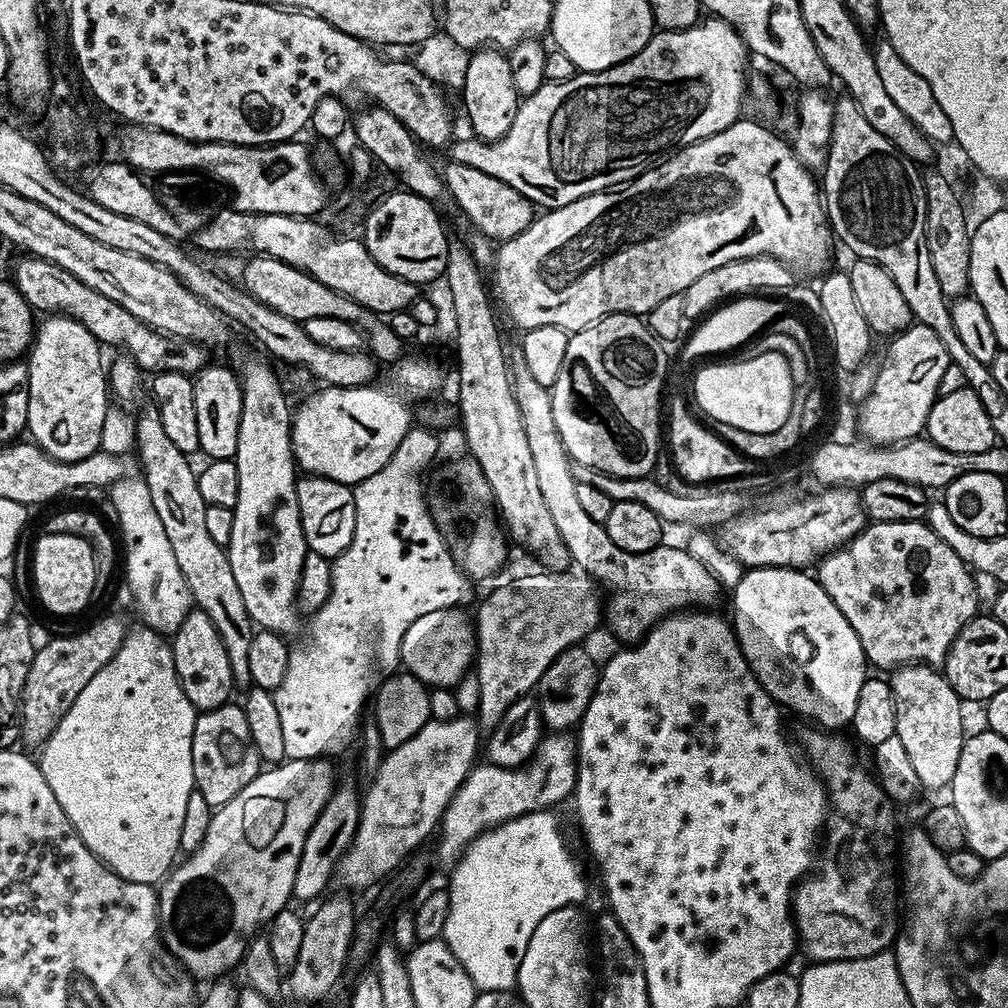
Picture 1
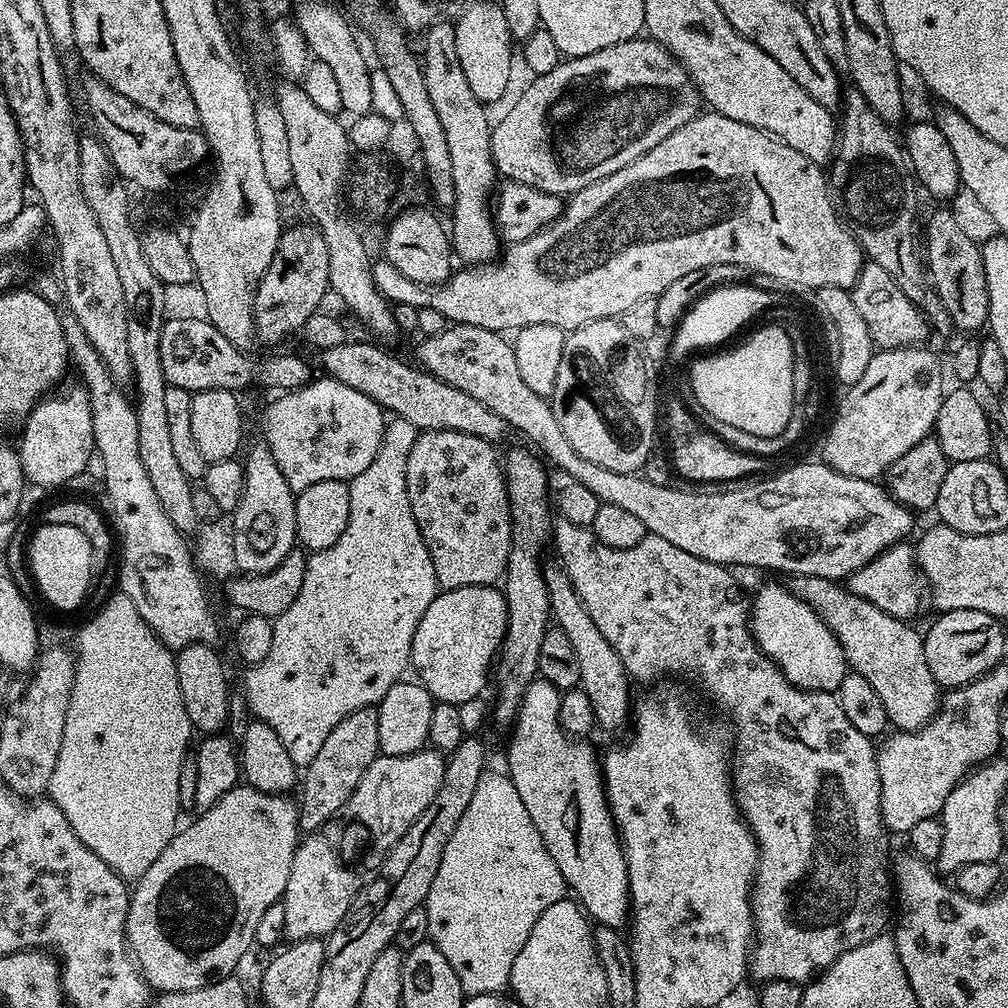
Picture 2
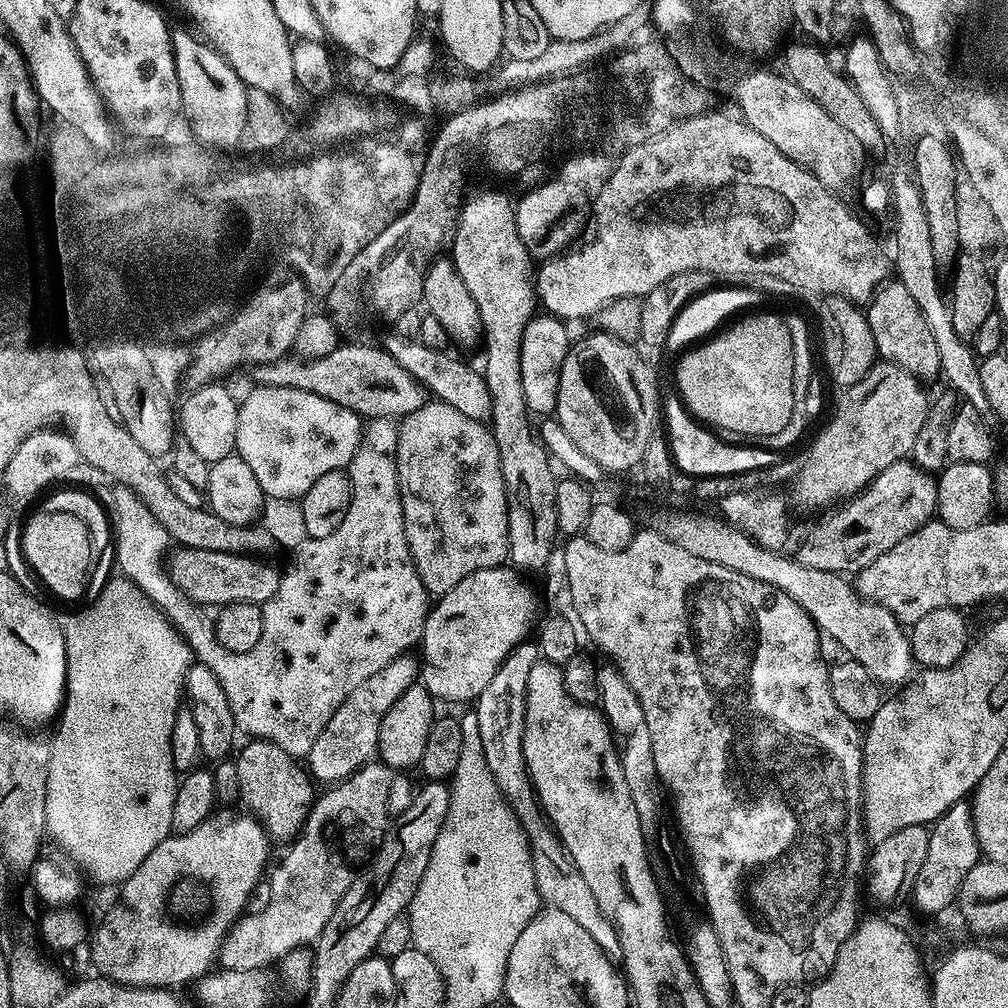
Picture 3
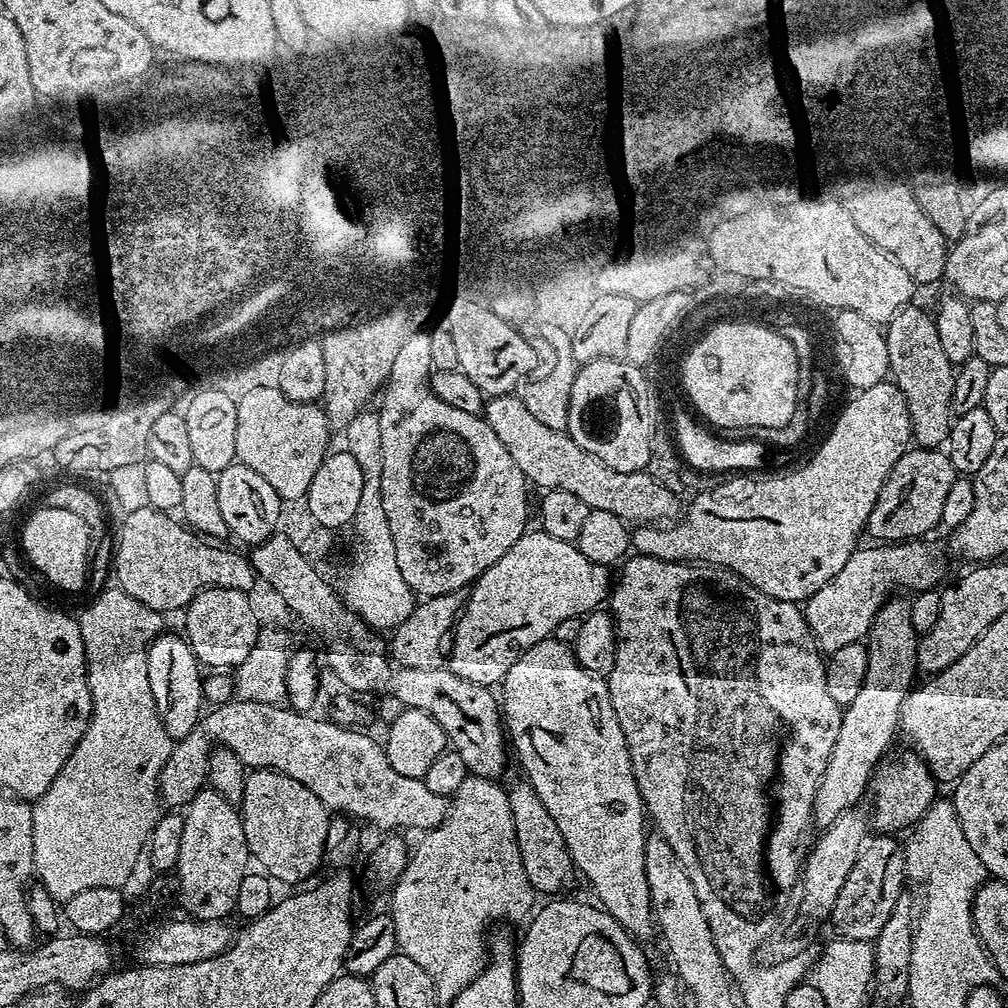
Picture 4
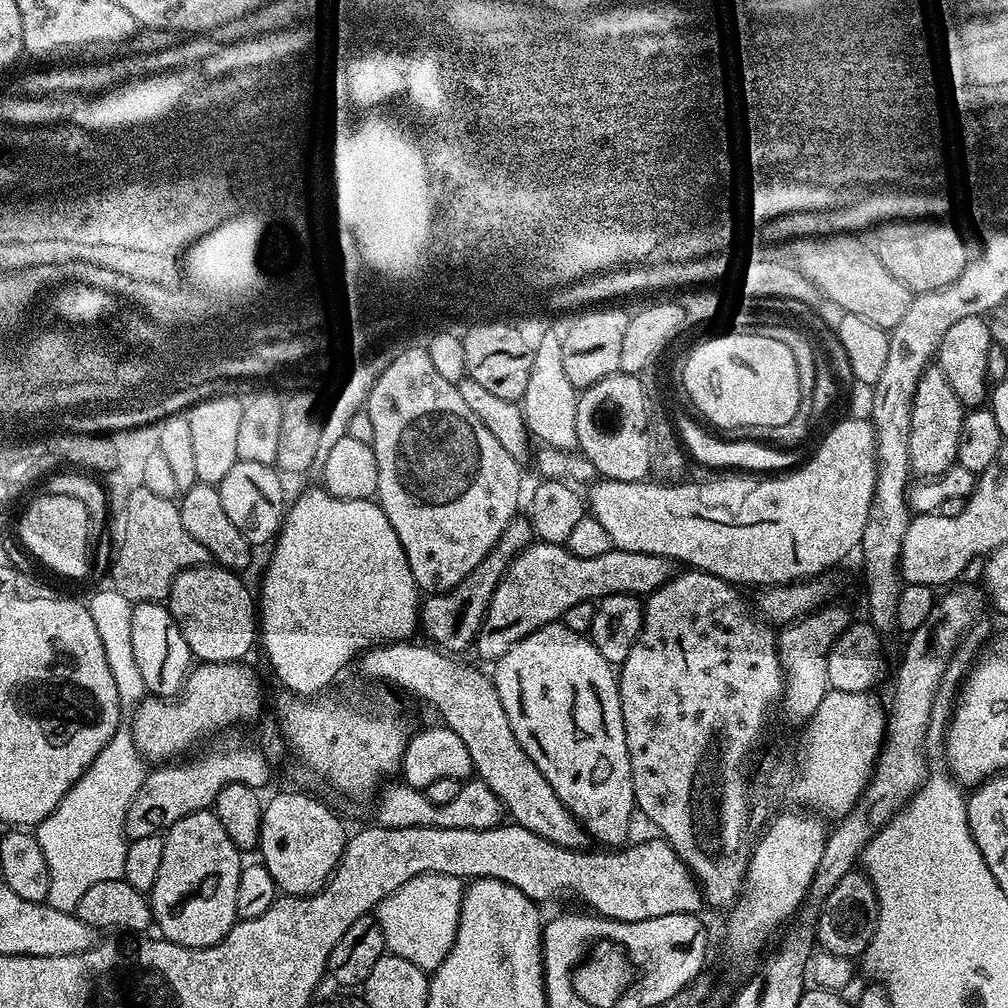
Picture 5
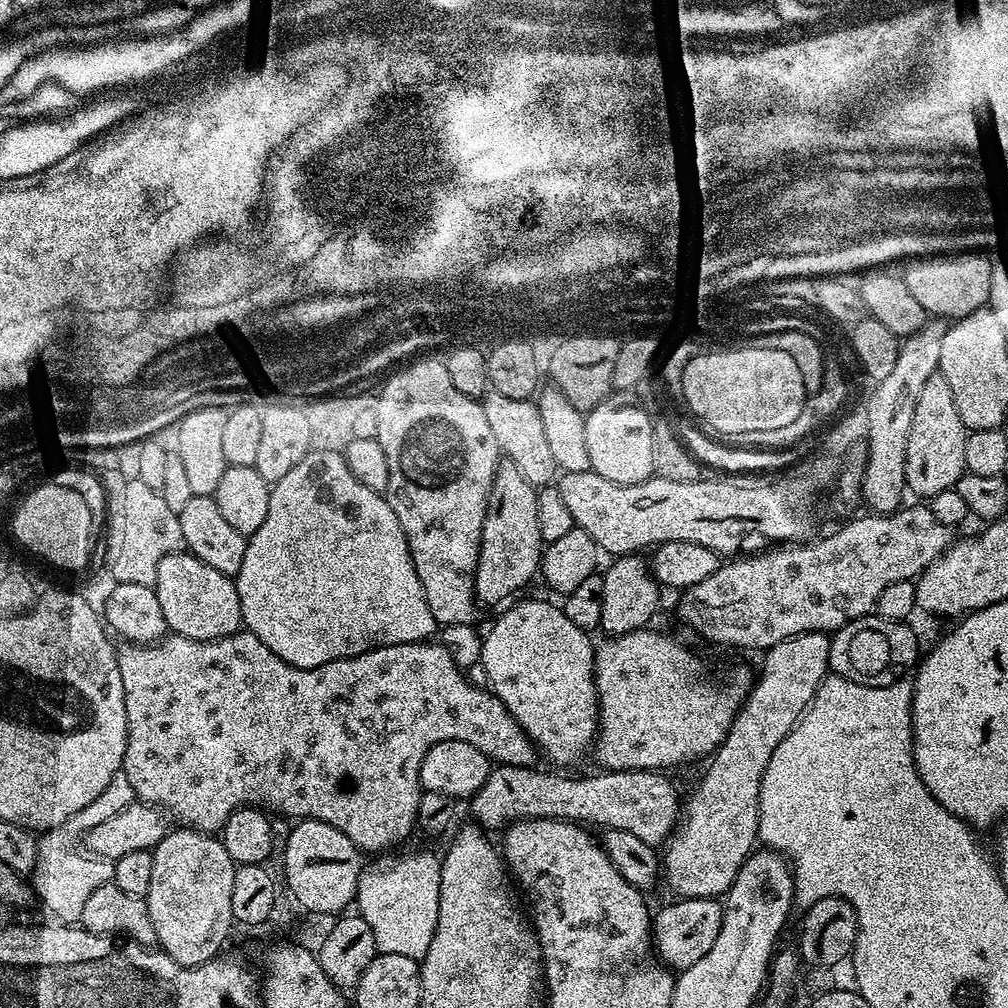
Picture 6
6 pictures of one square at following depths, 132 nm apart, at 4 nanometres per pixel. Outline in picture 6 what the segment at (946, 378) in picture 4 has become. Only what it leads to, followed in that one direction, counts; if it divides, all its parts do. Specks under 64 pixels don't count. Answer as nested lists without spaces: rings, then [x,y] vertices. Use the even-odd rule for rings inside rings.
[[[938,370],[930,374],[914,406],[914,422],[910,422],[910,442],[906,442],[904,482],[911,495],[913,492],[916,498],[931,498],[934,494],[942,494],[942,490],[955,488],[966,471],[964,463],[969,431],[958,414],[958,406],[954,406],[954,390],[950,390],[950,382],[946,382],[946,378]]]

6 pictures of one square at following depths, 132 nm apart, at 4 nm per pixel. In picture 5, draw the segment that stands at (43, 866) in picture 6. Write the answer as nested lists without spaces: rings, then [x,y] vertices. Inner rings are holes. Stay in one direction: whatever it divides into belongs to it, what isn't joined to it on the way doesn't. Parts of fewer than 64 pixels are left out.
[[[109,741],[100,751],[104,760],[94,758],[90,767],[76,779],[74,787],[60,799],[56,809],[41,824],[35,825],[34,835],[49,872],[46,902],[54,910],[75,913],[78,898],[82,898],[94,882],[123,877],[130,843],[124,835],[126,810],[146,775],[146,768],[136,768],[139,760],[128,760],[131,745]],[[124,764],[128,764],[128,768],[124,768]],[[84,780],[88,780],[88,784],[84,784]]]

